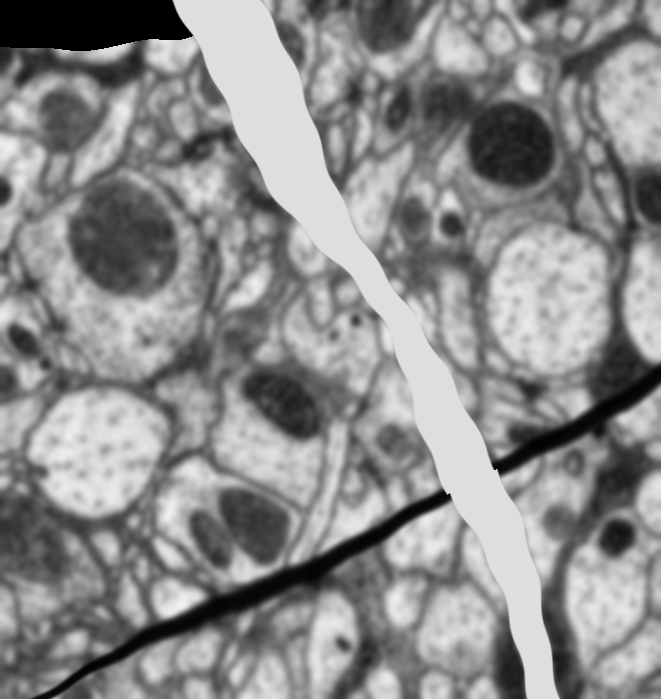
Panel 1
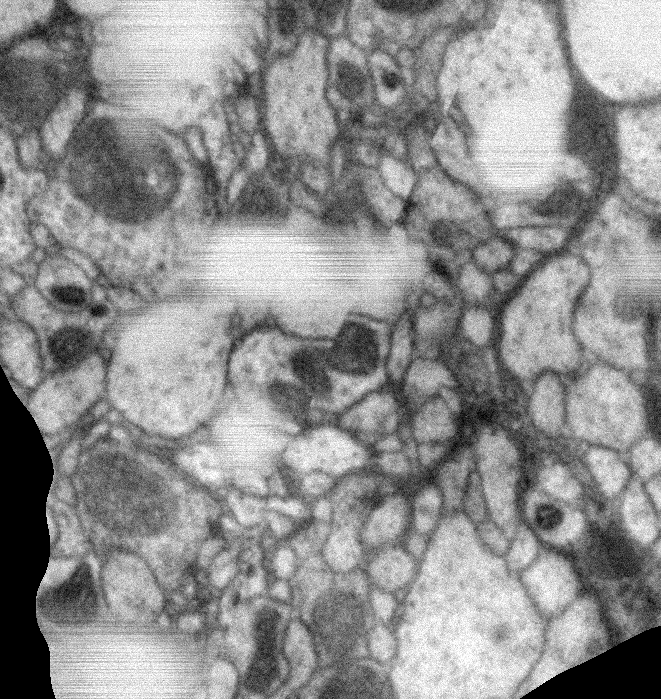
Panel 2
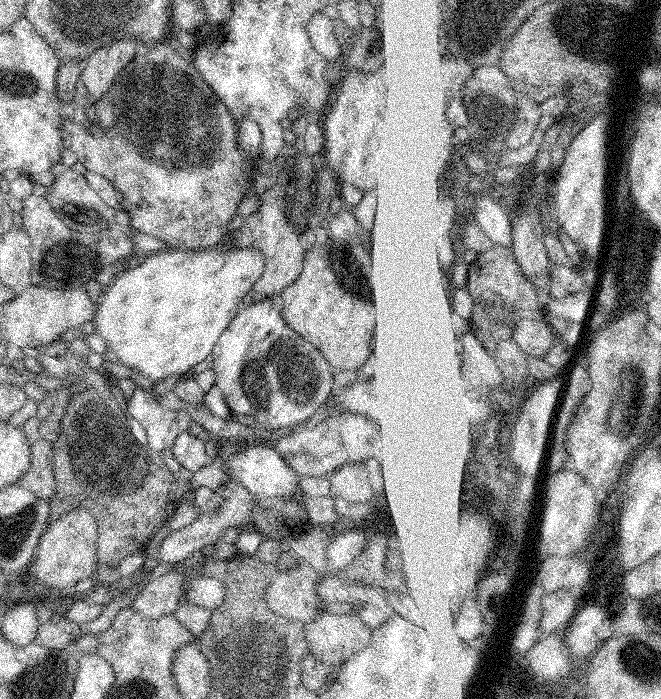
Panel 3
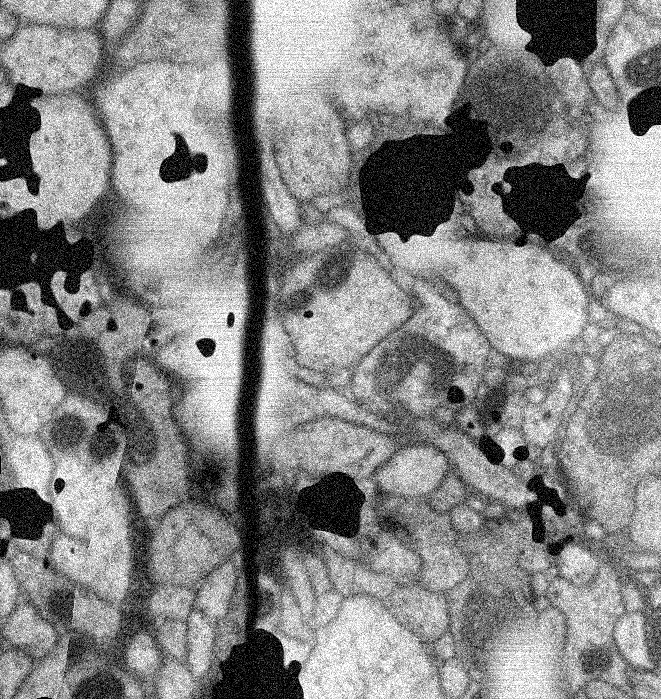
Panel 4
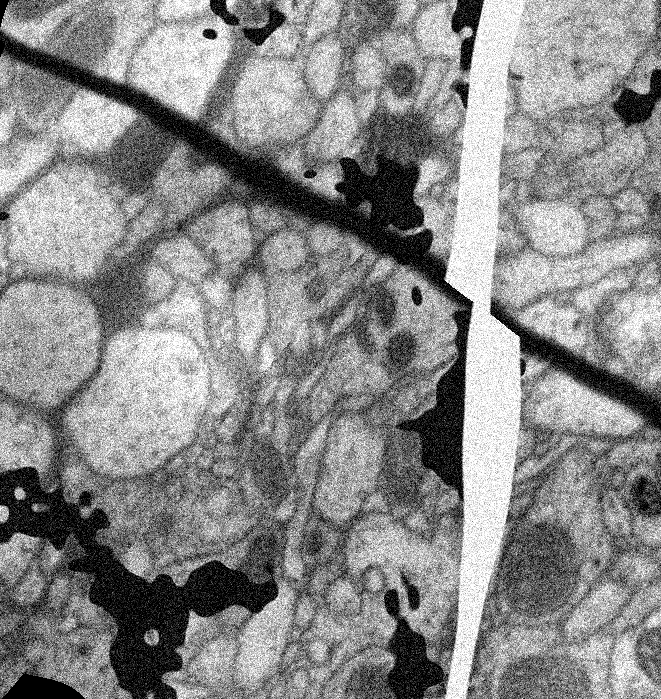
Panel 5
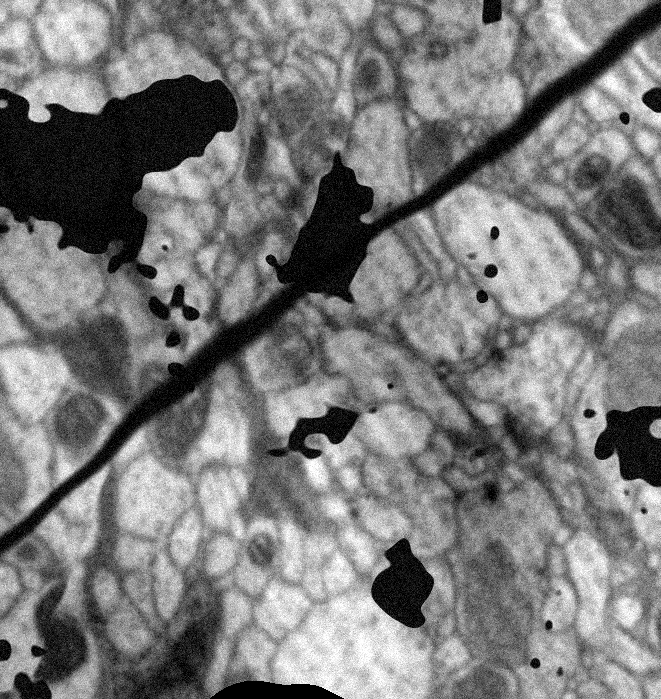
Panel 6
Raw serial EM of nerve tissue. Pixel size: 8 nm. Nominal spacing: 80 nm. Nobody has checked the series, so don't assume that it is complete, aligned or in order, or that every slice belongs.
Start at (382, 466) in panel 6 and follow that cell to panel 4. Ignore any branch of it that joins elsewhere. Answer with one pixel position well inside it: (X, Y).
(428, 534)

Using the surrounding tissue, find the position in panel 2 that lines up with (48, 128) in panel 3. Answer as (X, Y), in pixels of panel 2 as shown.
(24, 216)

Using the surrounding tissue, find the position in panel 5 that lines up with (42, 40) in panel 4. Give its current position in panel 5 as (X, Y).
(0, 459)

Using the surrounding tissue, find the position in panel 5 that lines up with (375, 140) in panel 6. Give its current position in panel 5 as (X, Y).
(343, 468)

